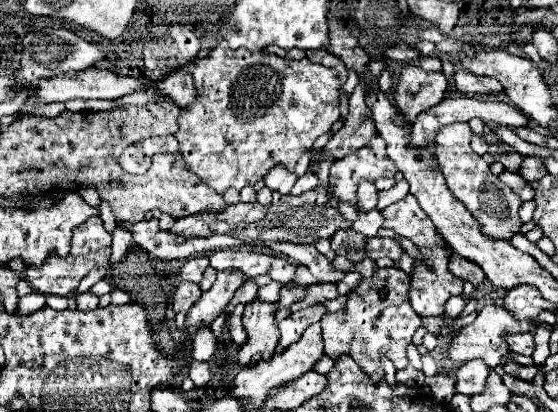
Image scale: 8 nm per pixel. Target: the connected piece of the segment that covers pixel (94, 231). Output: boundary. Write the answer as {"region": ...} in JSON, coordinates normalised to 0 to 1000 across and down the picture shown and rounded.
{"region":[[[159,529],[145,549],[131,558],[127,578],[127,607],[113,626],[102,612],[88,612],[84,631],[70,650],[48,650],[48,680],[52,689],[73,709],[73,714],[99,714],[99,718],[124,718],[138,704],[142,684],[167,655],[167,650],[195,650],[195,621],[199,621],[199,568],[185,553],[181,529]]]}

